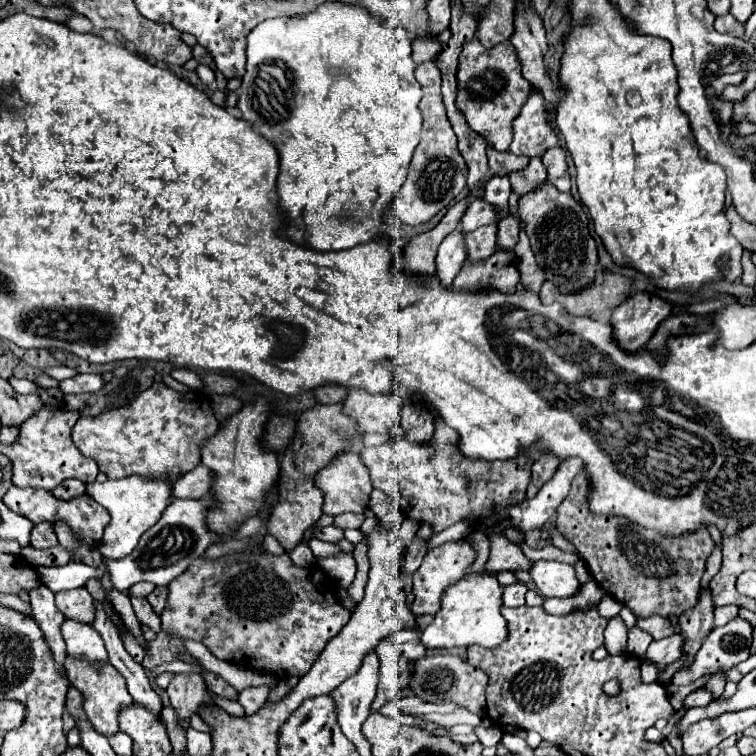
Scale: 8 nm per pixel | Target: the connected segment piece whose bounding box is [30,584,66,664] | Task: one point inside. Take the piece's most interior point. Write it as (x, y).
(49, 618)

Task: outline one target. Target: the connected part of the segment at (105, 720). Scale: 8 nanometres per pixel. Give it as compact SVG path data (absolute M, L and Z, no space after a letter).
M68 660L68 664L64 666L68 668L70 686L74 686L84 696L82 708L88 720L92 722L92 726L100 734L116 734L118 732L118 708L132 700L132 696L128 696L124 676L120 676L120 672L116 672L116 668L112 668L110 664L104 664L104 668L96 670L96 668L88 668L88 664L80 664L80 660Z

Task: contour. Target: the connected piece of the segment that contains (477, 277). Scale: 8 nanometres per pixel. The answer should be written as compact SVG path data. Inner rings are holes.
M496 250L484 262L466 262L454 278L452 288L464 292L488 288L496 288L500 292L514 292L518 280L520 274L516 266L516 256L512 252Z

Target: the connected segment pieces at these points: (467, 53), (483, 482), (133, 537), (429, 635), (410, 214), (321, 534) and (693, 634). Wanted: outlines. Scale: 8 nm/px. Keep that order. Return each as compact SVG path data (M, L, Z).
M472 38L460 52L456 76L456 108L462 116L466 116L468 126L478 136L484 136L486 142L498 152L506 152L512 142L512 122L532 94L532 84L520 74L520 62L514 48L510 44L482 48L480 40Z
M434 420L434 426L434 438L428 440L428 444L390 438L380 446L368 446L360 452L374 488L400 490L408 506L412 506L410 514L416 522L432 522L434 534L438 534L464 518L476 522L510 504L520 504L526 498L530 468L534 464L532 454L520 452L518 458L504 462L468 460L456 452L456 430L446 428L442 420Z
M128 476L122 480L106 480L106 482L92 482L86 486L86 494L94 498L98 504L102 504L110 512L110 524L104 528L100 554L108 560L112 558L124 558L128 556L134 546L138 544L140 536L154 526L164 508L170 502L174 480L146 480L142 476Z
M488 570L484 572L468 572L456 584L450 584L444 590L440 612L436 612L434 620L422 630L420 642L426 648L458 648L458 646L484 646L496 648L508 636L506 620L500 614L502 608L502 586L496 576Z
M430 60L430 62L418 64L416 80L420 82L422 92L424 92L422 102L420 102L420 110L424 116L422 140L410 162L404 188L392 204L392 210L398 216L398 220L410 226L424 224L430 218L434 218L440 210L448 208L454 202L454 198L462 192L462 188L466 186L466 174L468 174L464 158L456 148L456 134L452 132L452 126L446 118L446 110L444 110L442 94L440 94L440 70L436 62Z
M324 526L324 528L310 528L310 532L318 538L318 540L324 540L324 542L338 542L344 538L342 530L336 528L336 526Z
M702 588L696 608L690 608L688 612L684 612L684 616L678 618L678 630L684 636L684 656L686 656L682 668L692 666L696 652L700 650L702 642L714 628L714 608L716 606L712 604L708 588Z

